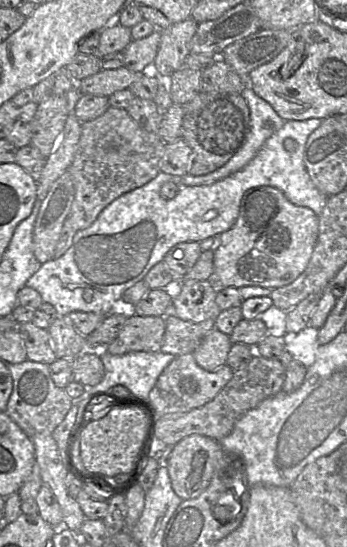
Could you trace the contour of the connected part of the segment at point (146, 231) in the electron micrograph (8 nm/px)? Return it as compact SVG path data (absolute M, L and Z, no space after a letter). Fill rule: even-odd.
M317 118L285 121L244 168L210 185L185 186L182 184L182 176L160 172L145 185L119 196L106 206L91 226L76 232L71 247L62 256L42 263L40 269L28 279L26 286L38 291L43 301L52 304L61 316L67 316L74 311L94 312L106 316L121 308L125 290L142 281L154 265L163 261L166 253L174 245L189 241L201 242L229 230L238 218L243 194L249 189L262 186L275 187L293 204L309 208L319 216L328 196L312 183L303 156L309 135L320 126L321 122L322 120ZM286 140L292 140L296 144L294 151L286 149ZM166 182L179 185L179 192L173 199L161 196L161 187Z

